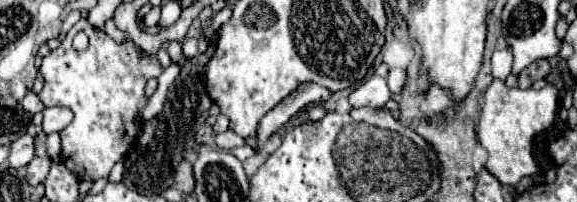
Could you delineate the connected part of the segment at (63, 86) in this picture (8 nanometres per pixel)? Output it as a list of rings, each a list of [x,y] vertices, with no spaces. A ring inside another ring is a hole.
[[[80,19],[68,31],[62,45],[42,59],[40,73],[44,77],[44,87],[38,93],[42,103],[68,107],[74,113],[74,121],[60,131],[66,167],[86,181],[108,177],[114,163],[124,159],[138,135],[136,115],[146,103],[144,85],[150,77],[162,73],[158,59],[136,45],[118,45],[104,31],[92,29],[86,19]],[[78,31],[84,31],[90,39],[86,51],[72,47]]]

